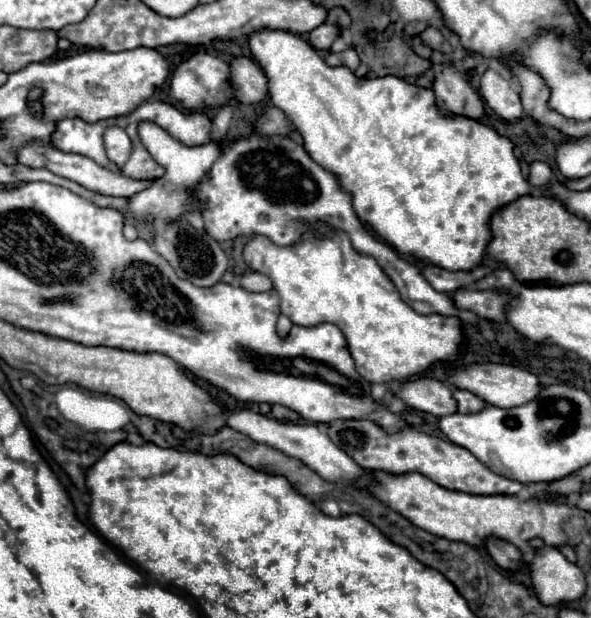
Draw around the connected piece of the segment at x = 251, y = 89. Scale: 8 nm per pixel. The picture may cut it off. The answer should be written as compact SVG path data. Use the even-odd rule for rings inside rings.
M237 56L229 62L231 66L231 86L235 98L245 104L259 104L267 98L269 86L263 70L247 56ZM237 82L237 86L235 86Z

